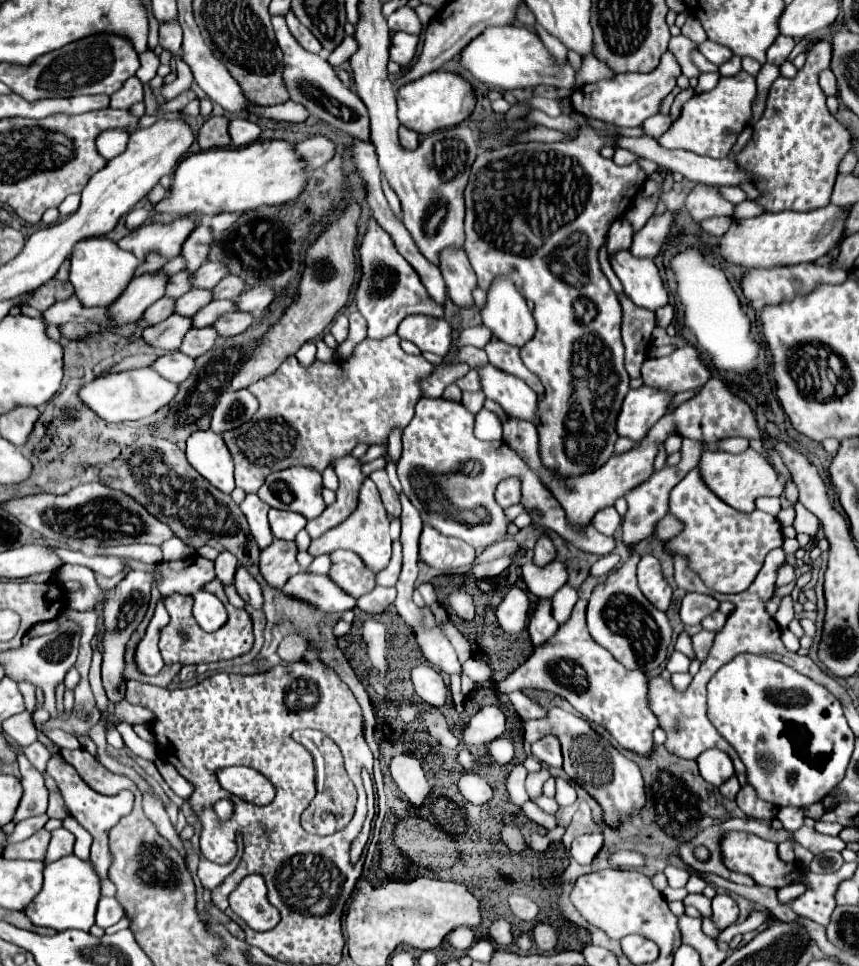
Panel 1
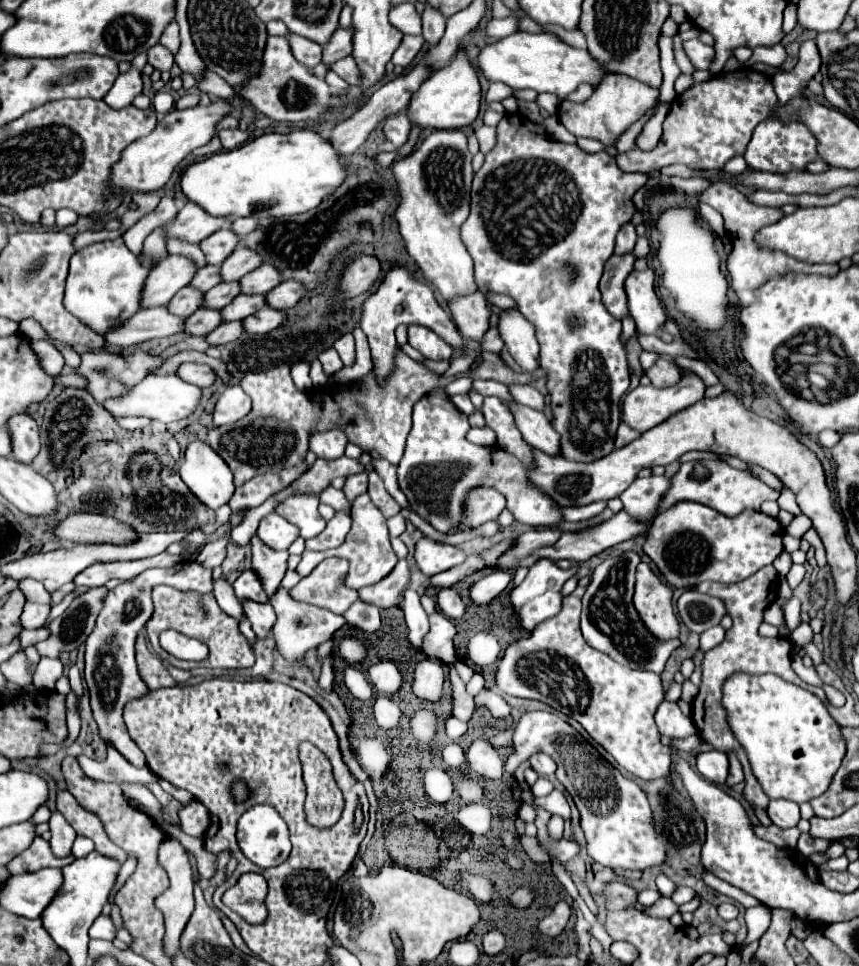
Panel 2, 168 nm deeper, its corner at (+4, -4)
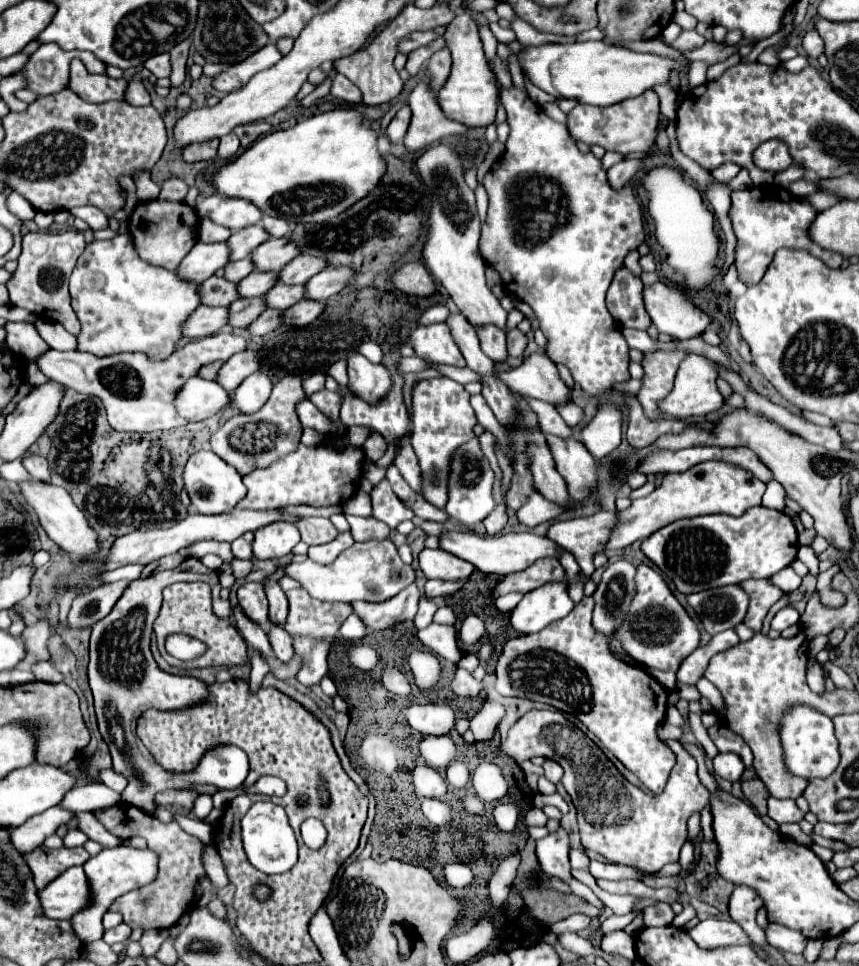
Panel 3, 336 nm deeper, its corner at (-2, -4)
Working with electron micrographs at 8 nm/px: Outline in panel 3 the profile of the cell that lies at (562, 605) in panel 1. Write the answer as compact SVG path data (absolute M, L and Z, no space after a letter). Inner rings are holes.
M598 511L588 517L572 517L554 523L548 529L548 537L560 545L562 549L570 551L582 573L594 573L594 555L604 549L608 543L614 527L618 523L618 511Z

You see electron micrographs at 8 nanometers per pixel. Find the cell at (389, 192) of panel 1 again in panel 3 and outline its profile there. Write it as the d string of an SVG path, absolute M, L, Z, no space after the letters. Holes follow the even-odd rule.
M420 81L416 85L416 89L410 93L408 105L412 109L412 121L404 145L412 151L442 141L450 135L464 137L470 131L470 127L456 123L442 113L432 97L432 91L428 89L428 81Z

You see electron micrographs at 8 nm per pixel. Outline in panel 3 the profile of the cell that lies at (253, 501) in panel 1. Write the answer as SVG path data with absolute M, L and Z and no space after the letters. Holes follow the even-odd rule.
M278 567L274 571L274 575L270 575L268 581L264 583L268 601L270 601L270 621L274 625L284 625L286 623L286 617L288 617L288 599L286 599L284 591L278 585L278 579L282 575L284 575L284 571L282 571L282 567Z

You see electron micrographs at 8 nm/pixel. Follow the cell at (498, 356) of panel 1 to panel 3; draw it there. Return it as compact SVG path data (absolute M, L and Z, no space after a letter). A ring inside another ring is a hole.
M566 403L566 405L560 405L560 407L556 407L558 409L558 413L562 415L562 419L570 425L570 427L576 427L580 421L582 421L582 417L584 417L584 411L578 407L578 405L574 405L574 403Z

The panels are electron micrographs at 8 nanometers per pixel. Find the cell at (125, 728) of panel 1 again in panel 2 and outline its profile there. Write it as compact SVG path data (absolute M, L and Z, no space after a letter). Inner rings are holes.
M186 561L186 563L178 563L176 567L170 567L170 569L148 569L140 573L138 577L120 583L116 589L108 591L108 595L104 597L102 609L100 609L98 619L96 619L96 625L94 625L94 631L92 631L92 635L88 637L88 641L86 641L86 671L84 671L84 677L86 677L86 683L88 683L90 701L92 701L92 709L94 709L96 723L98 723L98 727L100 727L100 735L102 735L102 739L108 739L134 767L144 767L146 761L144 761L144 753L142 753L140 747L130 739L130 735L128 735L128 731L126 731L126 725L124 725L124 719L122 719L122 707L124 707L130 699L142 697L142 693L148 693L144 681L140 679L140 675L138 675L138 671L136 671L134 641L136 641L138 631L144 627L144 623L150 619L150 615L154 612L152 595L150 595L154 585L172 585L172 587L176 587L176 589L180 589L180 591L192 591L192 589L196 589L196 593L210 593L210 591L212 591L212 569L206 569L206 567L198 565L196 561Z

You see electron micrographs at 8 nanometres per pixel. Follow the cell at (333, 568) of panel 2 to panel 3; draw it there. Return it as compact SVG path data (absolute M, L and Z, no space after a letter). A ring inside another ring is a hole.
M304 589L286 591L290 601L290 615L286 621L286 631L294 637L334 637L340 625L352 613L350 605L328 603L312 599Z

